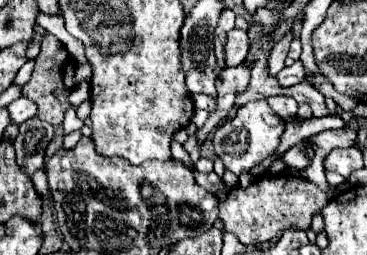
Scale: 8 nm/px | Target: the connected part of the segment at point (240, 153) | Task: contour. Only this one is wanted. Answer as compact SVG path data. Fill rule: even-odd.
M252 101L240 107L238 115L232 121L226 121L212 135L212 145L216 157L222 159L224 167L236 175L250 173L262 159L272 155L284 133L284 119L280 119L266 101Z

